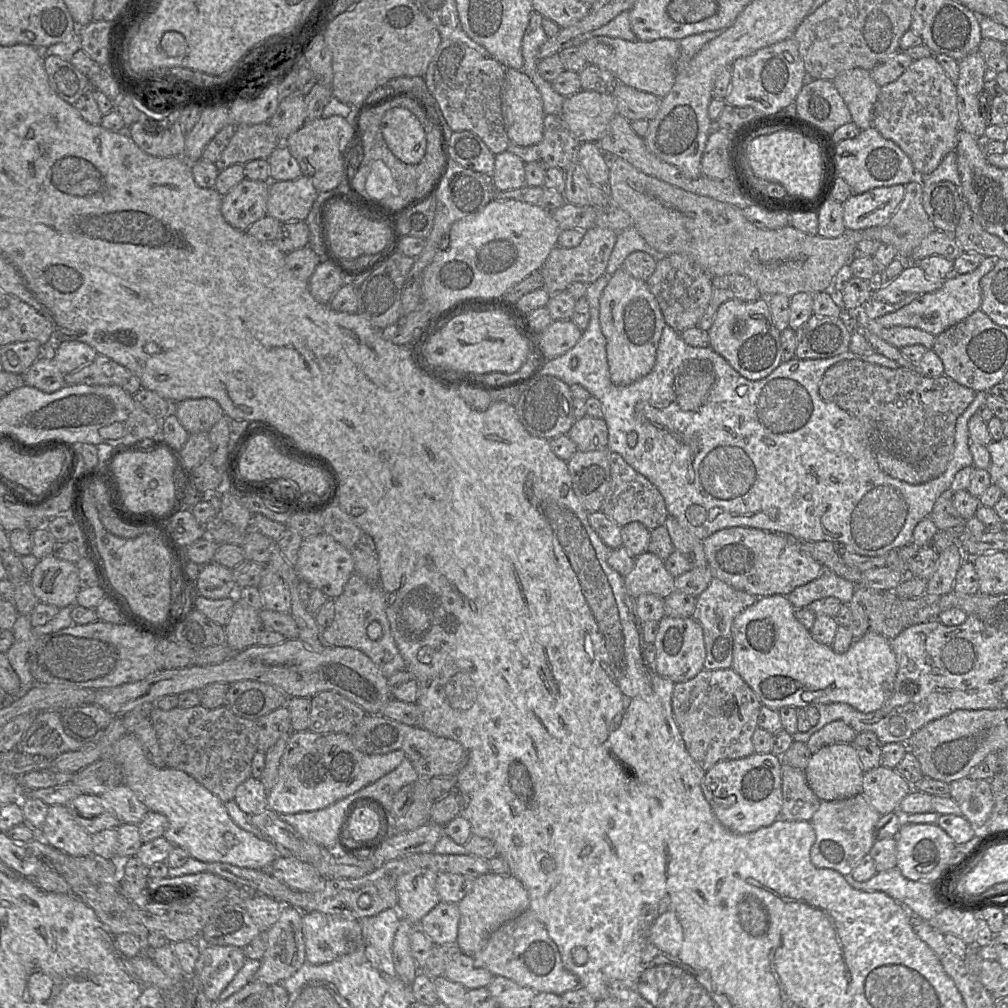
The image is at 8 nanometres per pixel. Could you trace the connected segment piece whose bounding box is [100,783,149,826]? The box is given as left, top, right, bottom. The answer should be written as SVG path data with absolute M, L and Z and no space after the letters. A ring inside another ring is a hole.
M123 783L105 792L100 797L121 824L138 826L149 811L136 794Z

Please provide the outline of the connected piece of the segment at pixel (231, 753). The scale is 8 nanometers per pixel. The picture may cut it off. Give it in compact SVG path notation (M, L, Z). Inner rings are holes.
M200 704L189 708L175 707L171 710L162 710L153 706L148 709L148 718L155 730L166 767L184 771L219 797L223 803L232 801L235 789L251 776L252 759L258 751L256 721L235 715L225 705L215 709L207 709Z

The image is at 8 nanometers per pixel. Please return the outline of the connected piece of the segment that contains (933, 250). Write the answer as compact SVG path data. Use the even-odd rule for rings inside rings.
M934 230L913 250L910 262L918 264L922 259L932 255L943 256L954 261L961 253L963 252L956 243L954 235L947 235L942 231Z

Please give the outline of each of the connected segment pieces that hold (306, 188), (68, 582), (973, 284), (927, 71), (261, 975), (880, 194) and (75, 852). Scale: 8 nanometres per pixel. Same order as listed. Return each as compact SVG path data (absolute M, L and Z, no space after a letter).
M309 177L270 181L268 184L267 215L281 223L305 221L318 196Z
M52 554L43 557L30 575L33 592L40 602L58 608L75 604L80 587L76 563Z
M986 257L974 271L965 274L951 274L940 288L919 296L897 311L880 316L875 320L869 320L863 316L863 324L867 328L879 330L893 326L919 328L933 336L937 336L980 309L982 302L980 280L994 268L997 260L999 259Z
M934 55L913 60L897 80L880 88L875 103L872 126L884 138L898 145L910 158L917 177L932 173L949 152L955 151L958 143L960 123L957 110L956 83L951 81Z
M283 905L278 921L265 932L266 951L260 959L260 967L252 980L267 985L281 984L296 973L306 961L305 942L302 929L302 912L289 905Z
M905 185L879 187L862 194L852 194L842 203L845 228L863 230L886 223L904 194Z
M49 806L38 836L67 855L74 857L92 855L92 835L75 821L66 806Z

